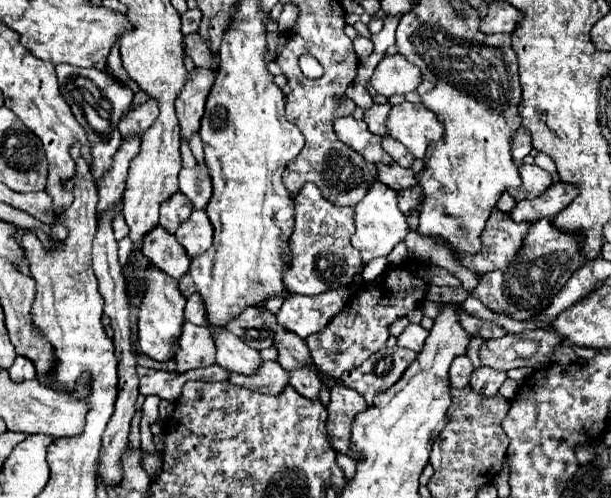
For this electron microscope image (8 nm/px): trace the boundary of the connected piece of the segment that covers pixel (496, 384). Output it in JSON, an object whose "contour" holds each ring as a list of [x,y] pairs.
{"contour":[[[479,367],[471,377],[471,389],[477,391],[479,395],[495,395],[505,379],[507,375],[503,371],[491,367]]]}

